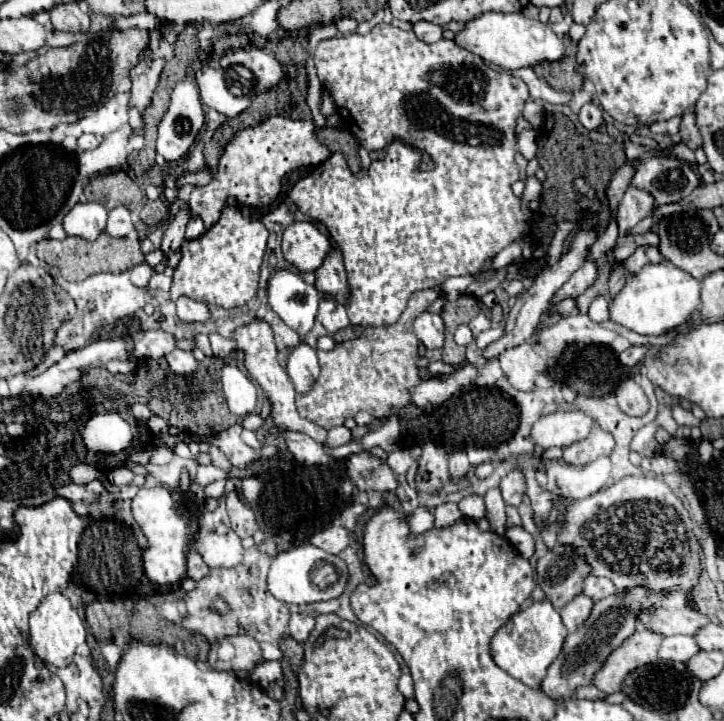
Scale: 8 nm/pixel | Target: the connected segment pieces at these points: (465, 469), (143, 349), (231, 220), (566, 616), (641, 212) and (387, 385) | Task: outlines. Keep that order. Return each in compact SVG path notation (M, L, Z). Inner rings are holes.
M455 451L455 453L449 455L449 473L451 473L453 479L465 477L471 469L473 469L473 467L471 467L465 451Z
M151 329L141 333L135 339L135 357L149 357L149 359L161 359L171 349L175 349L175 337L165 333L163 329Z
M223 207L219 221L209 231L193 241L183 241L181 261L173 273L171 299L185 296L223 309L245 305L257 293L267 237L269 231L259 219L245 217L237 207Z
M577 595L571 603L567 603L559 615L563 619L563 625L569 629L569 633L573 633L577 627L581 627L585 623L585 619L589 617L589 611L593 607L593 601L585 595Z
M629 187L621 199L619 211L617 211L617 223L619 231L629 231L629 227L635 227L649 211L653 211L655 199L651 193L639 187Z
M437 289L417 291L409 299L409 305L403 311L403 315L399 317L399 321L395 321L393 325L387 325L387 327L367 327L353 341L337 343L335 349L331 349L331 351L317 351L319 363L321 363L321 375L317 377L317 383L313 385L313 391L309 391L309 395L297 395L297 411L299 411L299 415L329 431L333 427L343 425L345 419L353 417L359 411L371 413L373 419L387 419L393 413L393 409L403 409L403 407L411 405L409 389L421 383L421 377L419 377L419 371L417 371L417 365L415 365L415 361L419 357L419 339L413 333L413 321L437 297L439 297Z

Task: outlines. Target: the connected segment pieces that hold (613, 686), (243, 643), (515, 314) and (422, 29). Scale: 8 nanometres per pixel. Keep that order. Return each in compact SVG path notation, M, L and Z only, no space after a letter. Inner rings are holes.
M637 629L629 639L625 639L611 655L605 659L601 669L593 677L593 685L603 693L615 693L621 689L625 675L645 663L659 661L657 647L661 643L661 635L649 629Z
M249 635L225 637L211 645L209 665L217 671L251 671L263 663L259 643Z
M591 229L579 231L579 233L575 235L571 247L569 247L569 253L563 255L557 265L547 267L547 269L535 279L533 287L531 287L529 291L525 291L525 293L519 295L517 303L513 305L513 309L511 309L511 313L509 313L509 317L507 317L507 321L505 321L505 333L503 333L503 337L483 349L483 357L485 357L487 361L497 359L503 351L507 351L507 349L511 349L511 347L517 347L517 345L521 345L521 343L529 343L529 341L531 341L531 335L533 335L537 323L541 321L541 315L549 309L549 299L553 297L553 291L557 291L557 287L561 287L561 283L565 283L565 279L569 279L569 271L577 271L577 263L581 263L581 259L585 259L585 255L589 255L589 247L595 243L595 239L597 239L597 233L593 233Z
M419 21L417 25L413 25L413 31L425 43L437 43L443 37L443 27L435 23L427 23L427 21Z

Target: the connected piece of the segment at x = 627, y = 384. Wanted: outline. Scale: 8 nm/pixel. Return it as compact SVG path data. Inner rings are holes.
M633 379L623 381L617 387L615 397L617 397L617 403L623 409L623 413L627 413L631 417L643 417L649 411L647 395L645 395L645 391Z

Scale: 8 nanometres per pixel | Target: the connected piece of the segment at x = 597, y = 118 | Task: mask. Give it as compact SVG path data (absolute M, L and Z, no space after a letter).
M587 103L587 105L583 105L581 107L581 125L585 125L585 127L591 127L591 129L595 129L595 127L599 127L603 123L603 109L597 105L593 105L593 103Z

